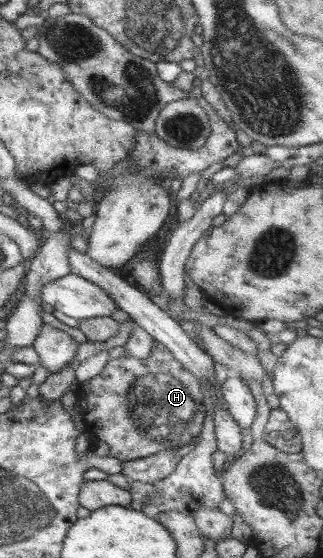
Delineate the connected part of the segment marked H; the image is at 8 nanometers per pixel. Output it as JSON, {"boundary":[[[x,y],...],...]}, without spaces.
{"boundary":[[[154,342],[146,358],[122,355],[108,359],[98,375],[74,388],[86,432],[95,440],[102,440],[109,448],[108,456],[120,461],[152,456],[166,447],[175,448],[190,444],[201,431],[205,406],[199,380],[158,342]]]}

